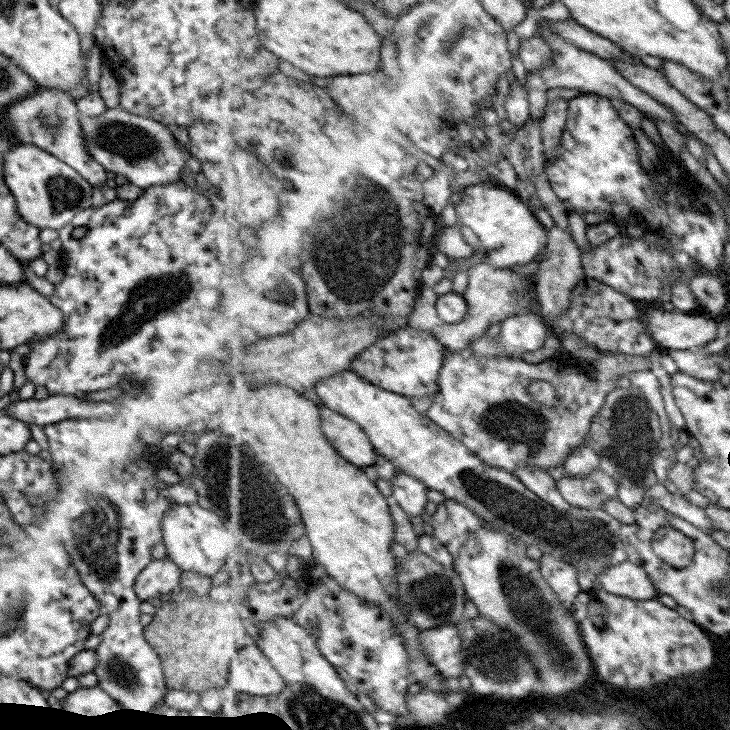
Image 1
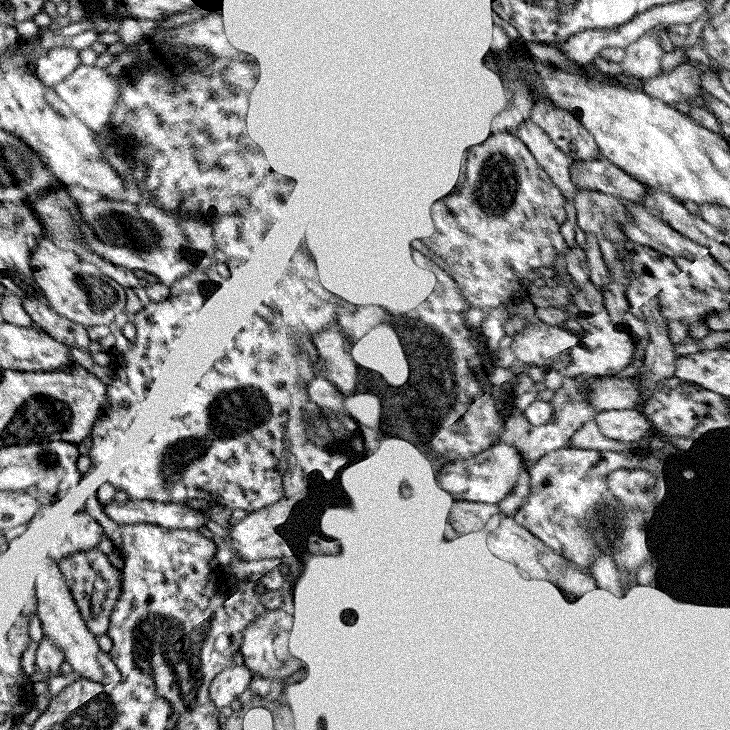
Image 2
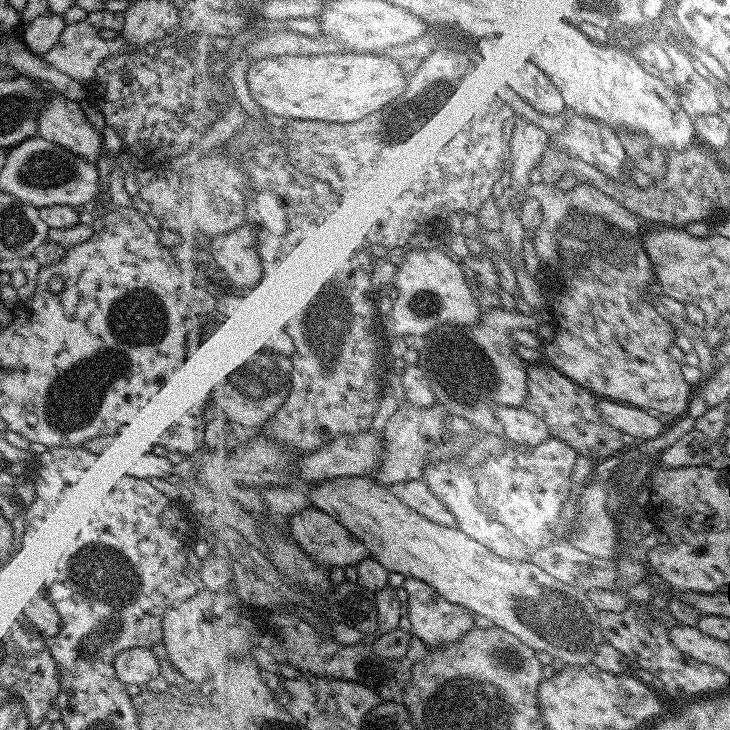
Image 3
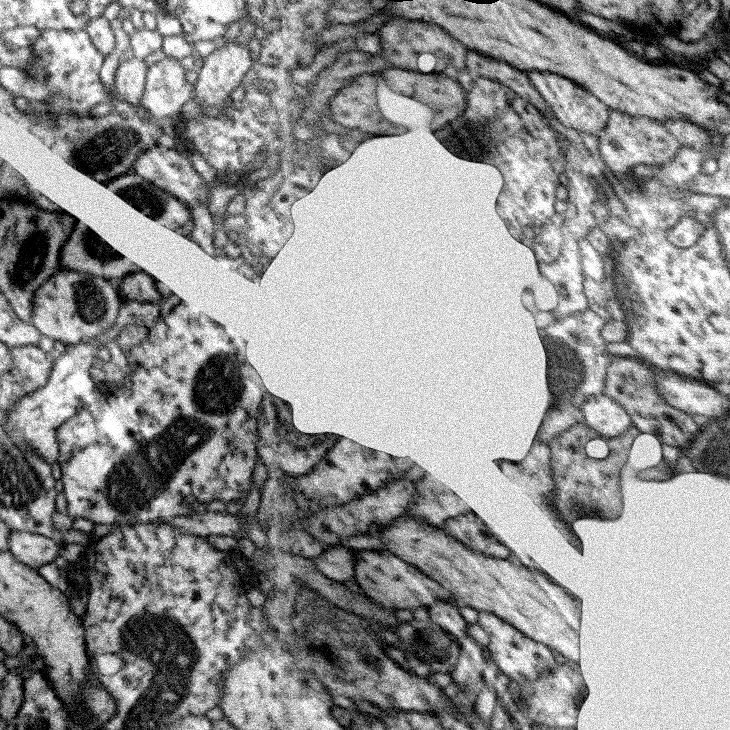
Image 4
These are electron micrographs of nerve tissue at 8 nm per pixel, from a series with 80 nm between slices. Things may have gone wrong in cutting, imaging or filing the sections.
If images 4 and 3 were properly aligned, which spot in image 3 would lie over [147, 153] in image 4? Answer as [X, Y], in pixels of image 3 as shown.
[60, 115]

